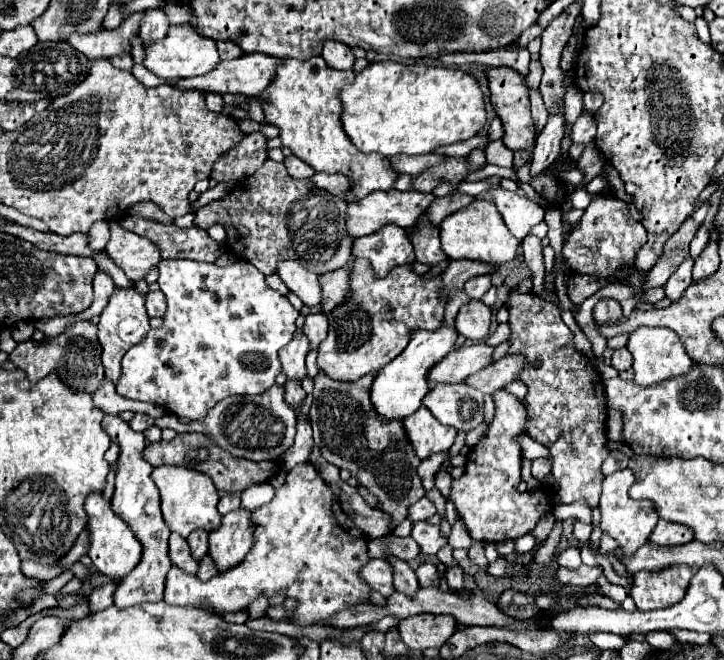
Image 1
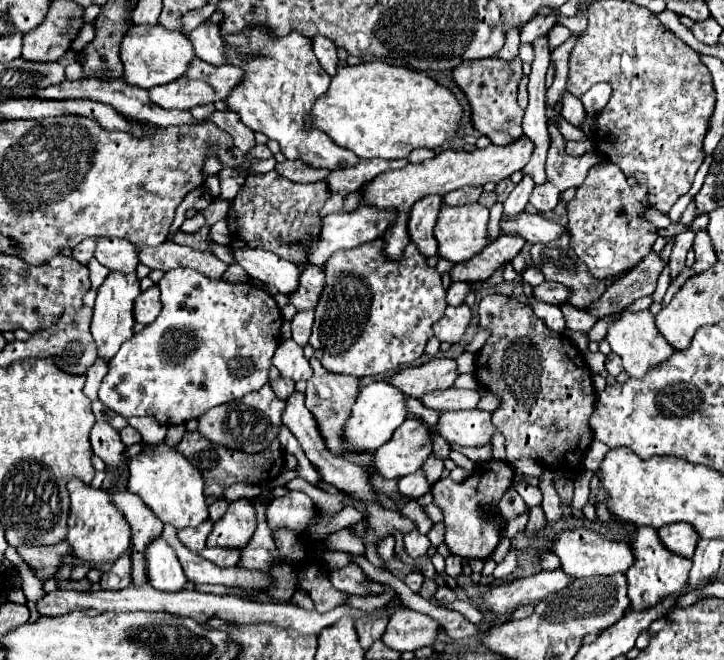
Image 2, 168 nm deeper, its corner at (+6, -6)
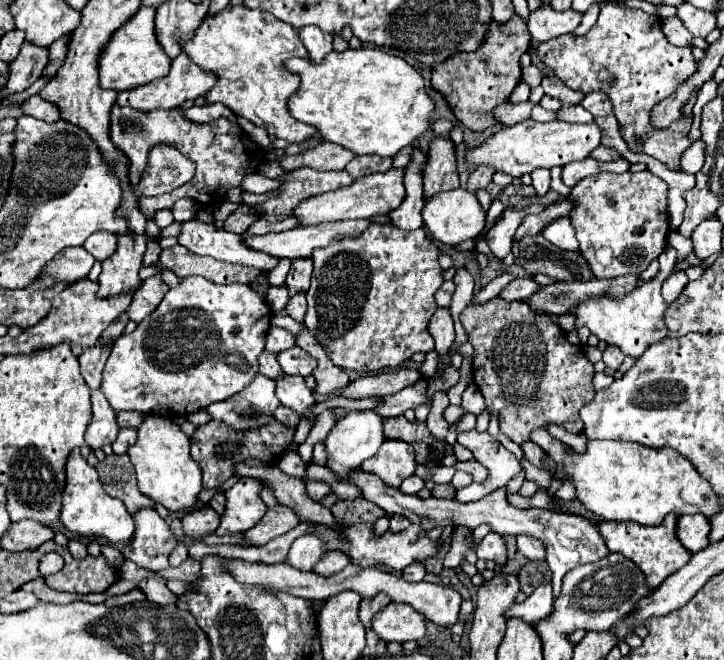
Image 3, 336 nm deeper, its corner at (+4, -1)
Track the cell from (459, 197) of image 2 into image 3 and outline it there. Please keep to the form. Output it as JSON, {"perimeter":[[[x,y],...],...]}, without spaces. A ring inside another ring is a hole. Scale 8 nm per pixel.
{"perimeter":[[[477,167],[471,175],[469,175],[469,181],[467,181],[467,189],[471,193],[479,191],[479,189],[485,189],[489,183],[491,183],[491,177],[493,177],[495,169],[491,167]]]}

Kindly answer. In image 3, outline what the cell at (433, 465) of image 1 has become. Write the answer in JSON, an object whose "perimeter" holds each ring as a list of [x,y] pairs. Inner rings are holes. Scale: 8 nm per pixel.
{"perimeter":[[[411,475],[409,479],[405,479],[405,481],[401,483],[399,489],[401,489],[403,493],[411,493],[411,495],[413,495],[413,493],[419,493],[419,491],[423,489],[423,485],[425,485],[425,481],[423,481],[419,475]]]}

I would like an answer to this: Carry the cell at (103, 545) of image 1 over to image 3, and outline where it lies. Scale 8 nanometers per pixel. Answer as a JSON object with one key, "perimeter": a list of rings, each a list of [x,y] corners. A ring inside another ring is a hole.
{"perimeter":[[[75,449],[65,465],[67,471],[67,485],[63,491],[63,507],[61,507],[61,523],[73,537],[101,537],[111,545],[123,545],[133,537],[135,523],[133,517],[127,513],[123,501],[105,493],[95,467],[91,467]]]}

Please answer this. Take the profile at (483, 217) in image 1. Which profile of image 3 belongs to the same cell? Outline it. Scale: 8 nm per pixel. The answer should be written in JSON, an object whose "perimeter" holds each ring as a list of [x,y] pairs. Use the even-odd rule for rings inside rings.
{"perimeter":[[[453,189],[425,199],[423,221],[435,241],[441,241],[445,245],[457,245],[461,241],[475,239],[485,229],[485,211],[473,193],[465,189]]]}

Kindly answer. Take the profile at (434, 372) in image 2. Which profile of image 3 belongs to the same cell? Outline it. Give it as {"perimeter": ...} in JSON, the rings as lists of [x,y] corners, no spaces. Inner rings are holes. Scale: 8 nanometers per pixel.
{"perimeter":[[[399,367],[399,369],[391,369],[391,371],[385,371],[385,373],[367,375],[367,377],[361,377],[357,381],[351,381],[343,389],[343,395],[351,397],[351,399],[393,395],[393,393],[403,391],[405,387],[411,387],[413,383],[417,383],[417,379],[423,379],[421,371]]]}

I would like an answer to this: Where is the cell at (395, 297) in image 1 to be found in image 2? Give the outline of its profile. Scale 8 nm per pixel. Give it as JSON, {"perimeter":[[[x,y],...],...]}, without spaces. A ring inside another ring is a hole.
{"perimeter":[[[377,238],[351,250],[339,250],[331,256],[331,260],[325,262],[325,286],[315,306],[315,322],[309,344],[313,346],[321,364],[335,374],[363,378],[409,366],[423,354],[427,340],[433,336],[433,324],[447,308],[441,274],[437,268],[427,266],[427,258],[413,242],[407,244],[399,260],[389,260],[383,252],[383,246],[383,238]]]}

